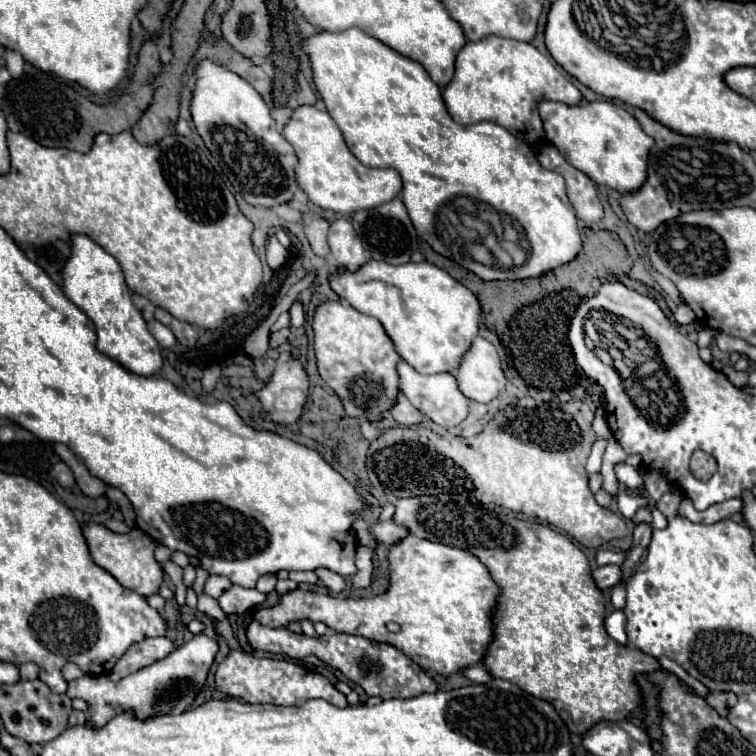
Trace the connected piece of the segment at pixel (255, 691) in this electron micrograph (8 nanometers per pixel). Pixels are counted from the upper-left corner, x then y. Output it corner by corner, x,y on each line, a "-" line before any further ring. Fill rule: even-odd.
230,650
224,662
216,670
216,688
230,696
244,700
248,704
280,704
280,706
302,706
306,700
324,698
326,702
344,708
344,694
338,692
328,678
308,672
306,668
292,664
288,660
274,660
274,658
256,658
246,654
244,650

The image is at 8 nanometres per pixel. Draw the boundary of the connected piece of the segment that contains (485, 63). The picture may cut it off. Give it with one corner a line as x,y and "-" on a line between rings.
488,36
480,42
468,42
460,50
456,58
454,78
442,90
442,96
450,116
458,124
476,124
482,120
490,120
494,124
502,124
502,128
506,128
510,134
518,136
522,142
528,142
528,144
538,144
544,140
542,118
538,114
538,104
542,100
556,100
570,106
578,106
582,102
580,90
542,52
538,52
528,42
518,42
510,38
500,38
500,36

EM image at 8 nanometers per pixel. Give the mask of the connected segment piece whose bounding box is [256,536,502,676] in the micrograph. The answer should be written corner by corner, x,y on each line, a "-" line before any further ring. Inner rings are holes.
408,536
402,542
398,542
390,550
390,576
392,584
390,588
374,598
334,598
334,596
322,596
316,592
304,592
304,590
292,590
280,598
280,602
274,608
260,608
256,612
256,620
262,622
264,626
270,628
280,628
288,626
292,620
302,620
308,618
312,622
324,622
328,628
334,632
342,634
354,634
362,636
372,642
386,642
392,644
394,648
402,650
406,656
410,656
422,670
440,674
440,676
450,676
456,674
472,664
484,662
486,650
490,642
494,640
494,624
492,616
498,604
500,596
500,586
490,578
488,568
472,554
460,548
444,546
440,542
430,542
418,536
-
388,622
400,624
400,632
392,634
386,630

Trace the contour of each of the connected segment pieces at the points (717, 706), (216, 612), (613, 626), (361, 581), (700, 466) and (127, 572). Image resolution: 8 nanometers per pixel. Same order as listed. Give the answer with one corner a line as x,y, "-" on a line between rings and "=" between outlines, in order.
712,692
712,694
708,694
706,698
704,698
720,716
728,716
726,714
726,708
728,708
728,712
730,712
730,708
736,704
736,694
732,694
732,692
=
200,594
200,596
198,596
198,610
204,612
206,616
214,618
214,620
220,620
220,618
226,616
226,614
222,612
222,608
218,606
218,600
210,598
208,594
=
612,612
612,614
606,618
606,630
608,630
608,634
610,634
616,642
620,642
620,644
626,644
624,626
626,626
626,616
624,616
624,612
=
362,544
358,546
356,562
358,562
358,578
352,578
352,586
362,590
362,588
368,588
372,582
372,552
=
696,450
692,454
692,462
690,462
690,470
692,474
698,478
698,480
710,480
710,476
716,472
716,460
702,452
702,450
=
88,524
84,528
84,536
90,548
92,560
104,570
108,570
122,586
138,592
140,596
158,594
158,588
162,586
162,580
164,580
164,572
162,572
162,566
154,560
154,548
156,548
154,540
152,540
152,554
150,554
150,536
146,532
134,528
128,534
114,534
100,524

